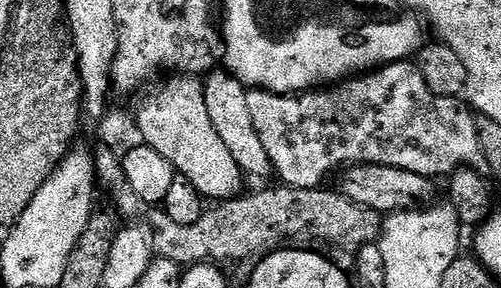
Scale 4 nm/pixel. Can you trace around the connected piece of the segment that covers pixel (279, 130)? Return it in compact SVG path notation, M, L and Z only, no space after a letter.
M410 60L394 61L354 79L298 95L271 93L268 89L255 87L248 92L247 102L274 174L279 175L283 185L292 185L295 189L318 189L330 173L338 174L353 165L392 165L440 179L456 169L478 166L481 161L476 114L464 102L463 106L459 97L433 95L418 64Z

